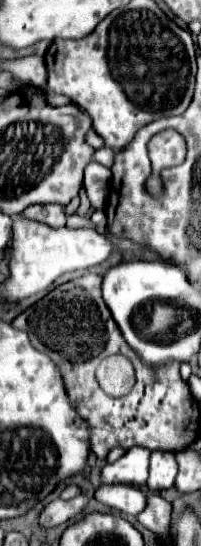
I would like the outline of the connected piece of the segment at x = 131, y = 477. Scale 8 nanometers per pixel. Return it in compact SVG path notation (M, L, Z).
M131 448L115 464L107 464L101 470L101 484L133 484L143 486L149 472L149 450Z

